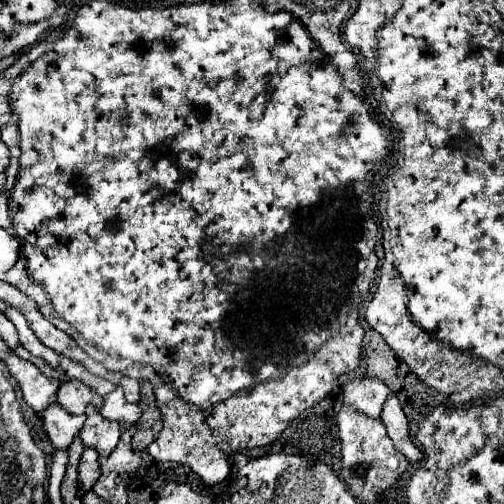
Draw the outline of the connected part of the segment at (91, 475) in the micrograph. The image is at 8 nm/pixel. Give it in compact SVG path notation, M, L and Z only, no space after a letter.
M91 448L83 450L81 462L79 462L79 494L89 492L101 474L97 458L99 458L97 450L91 450Z

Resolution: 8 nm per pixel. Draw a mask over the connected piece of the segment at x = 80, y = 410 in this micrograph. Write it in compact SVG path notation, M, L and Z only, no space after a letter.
M67 380L65 384L61 384L57 392L57 402L69 414L85 414L87 406L95 406L97 410L101 410L103 406L103 398L99 394L93 394L89 386L77 380Z

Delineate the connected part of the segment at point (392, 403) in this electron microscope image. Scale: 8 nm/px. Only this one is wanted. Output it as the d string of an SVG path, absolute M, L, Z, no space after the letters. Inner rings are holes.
M391 394L385 402L385 408L381 412L381 420L385 424L385 430L387 430L387 436L393 440L393 446L411 462L421 462L423 454L421 450L411 442L409 438L409 422L401 410L401 404L397 400L395 394Z

